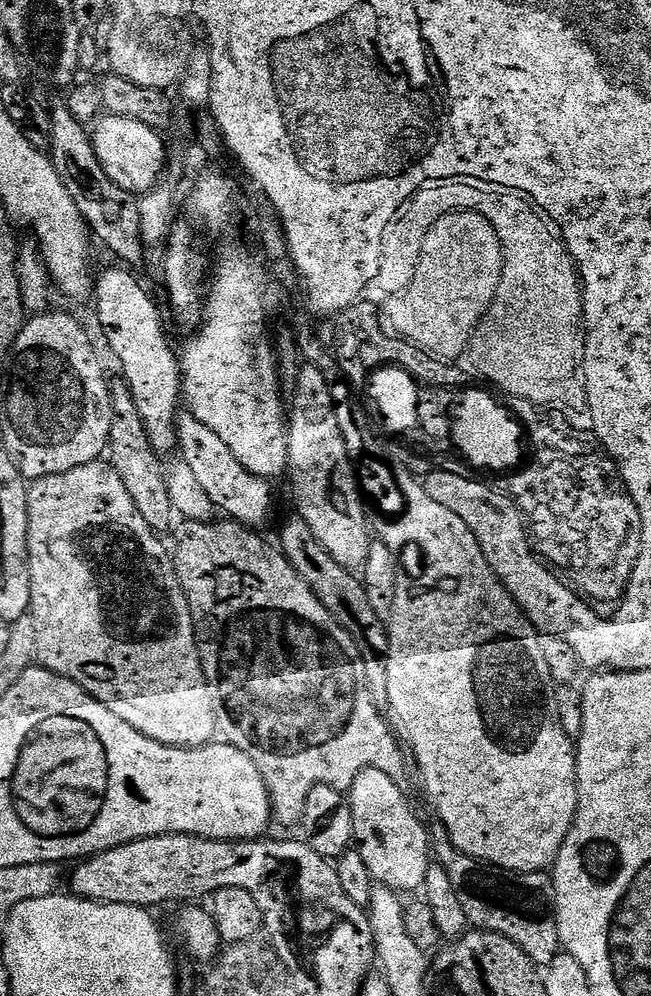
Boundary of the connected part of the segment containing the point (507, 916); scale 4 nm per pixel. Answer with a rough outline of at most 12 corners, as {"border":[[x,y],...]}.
{"border":[[441,840],[473,929],[537,966],[562,951],[547,871],[507,872]]}

